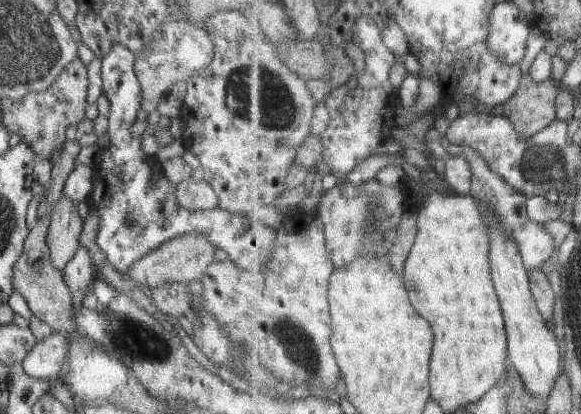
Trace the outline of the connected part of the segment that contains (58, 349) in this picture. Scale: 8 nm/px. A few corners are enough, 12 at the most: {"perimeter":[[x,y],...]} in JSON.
{"perimeter":[[60,333],[24,357],[32,378],[58,376],[69,342]]}

